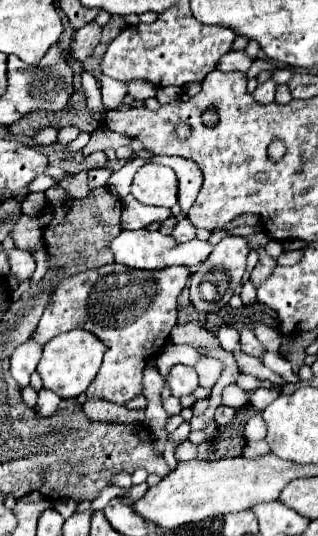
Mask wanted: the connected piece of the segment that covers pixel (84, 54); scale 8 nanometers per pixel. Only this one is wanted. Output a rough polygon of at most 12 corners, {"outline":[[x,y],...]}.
{"outline":[[85,24],[73,34],[69,56],[83,64],[99,44],[101,26]]}

